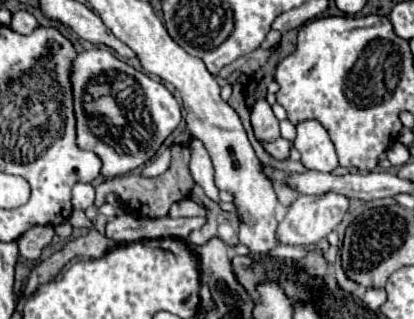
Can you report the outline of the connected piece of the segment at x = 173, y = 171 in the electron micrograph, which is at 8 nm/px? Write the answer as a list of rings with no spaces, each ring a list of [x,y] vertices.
[[[179,144],[179,146],[173,146],[171,150],[171,166],[157,178],[143,178],[139,174],[125,174],[125,176],[119,176],[119,178],[113,178],[113,180],[105,180],[97,186],[97,200],[95,204],[101,206],[105,196],[109,192],[115,192],[121,196],[123,200],[123,206],[129,214],[137,214],[141,218],[161,218],[161,216],[167,216],[169,208],[173,202],[179,202],[183,198],[189,196],[191,188],[193,188],[193,178],[189,174],[189,148]]]

